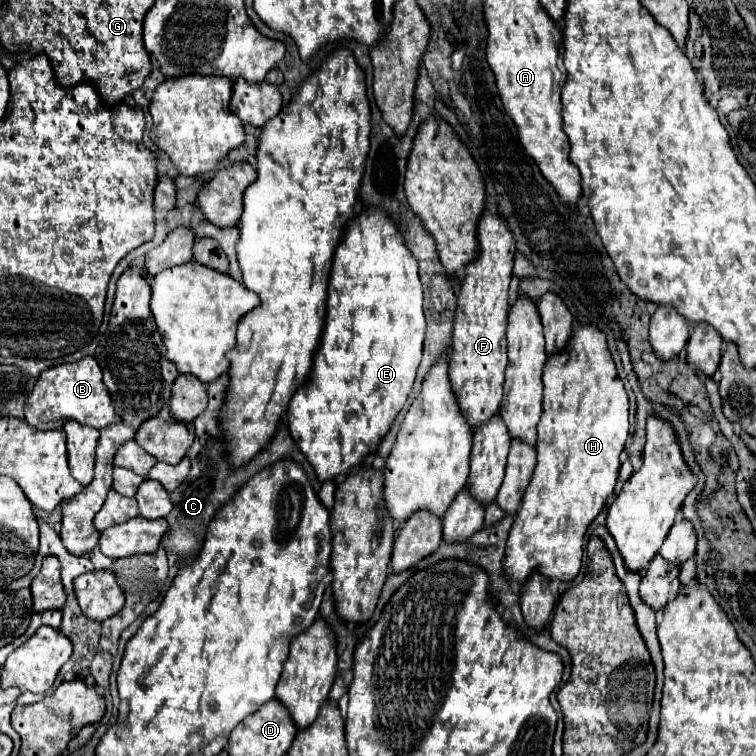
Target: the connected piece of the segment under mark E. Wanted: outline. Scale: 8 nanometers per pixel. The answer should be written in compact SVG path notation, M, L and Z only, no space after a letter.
M361 212L347 224L333 258L327 294L327 320L311 376L307 384L293 394L287 412L289 434L313 466L319 482L341 480L353 466L359 466L377 450L413 390L425 336L423 290L417 260L409 256L393 224L389 224L385 216L377 216L377 212Z

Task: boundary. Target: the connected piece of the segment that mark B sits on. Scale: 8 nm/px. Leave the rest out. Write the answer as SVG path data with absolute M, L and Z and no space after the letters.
M85 356L73 364L59 364L41 372L25 404L25 420L37 430L47 430L47 426L53 428L53 424L57 424L59 420L61 426L69 420L77 420L79 424L101 430L109 424L115 424L119 416L113 410L111 396L103 384L103 376L97 360L93 356Z

